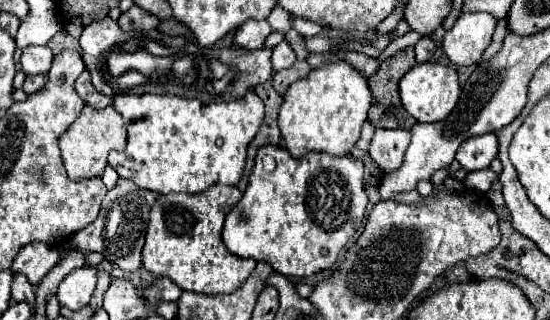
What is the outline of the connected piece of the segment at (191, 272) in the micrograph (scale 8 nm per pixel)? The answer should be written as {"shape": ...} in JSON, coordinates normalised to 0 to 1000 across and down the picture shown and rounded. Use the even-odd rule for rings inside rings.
{"shape":[[[385,578],[375,603],[309,603],[291,609],[273,659],[258,822],[276,859],[313,872],[327,903],[411,922],[429,909],[462,847],[462,809],[433,809],[404,759],[404,703],[411,666],[440,622],[440,603],[418,578]]]}

